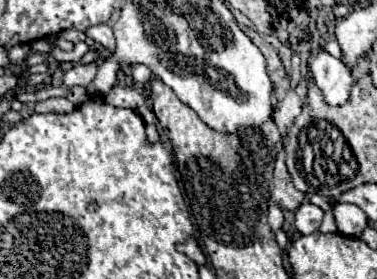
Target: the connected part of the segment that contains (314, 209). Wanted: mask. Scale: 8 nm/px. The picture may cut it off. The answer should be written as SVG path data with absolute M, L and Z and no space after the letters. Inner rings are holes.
M303 202L295 210L295 226L301 234L313 234L319 230L319 224L323 220L323 210L311 202Z

